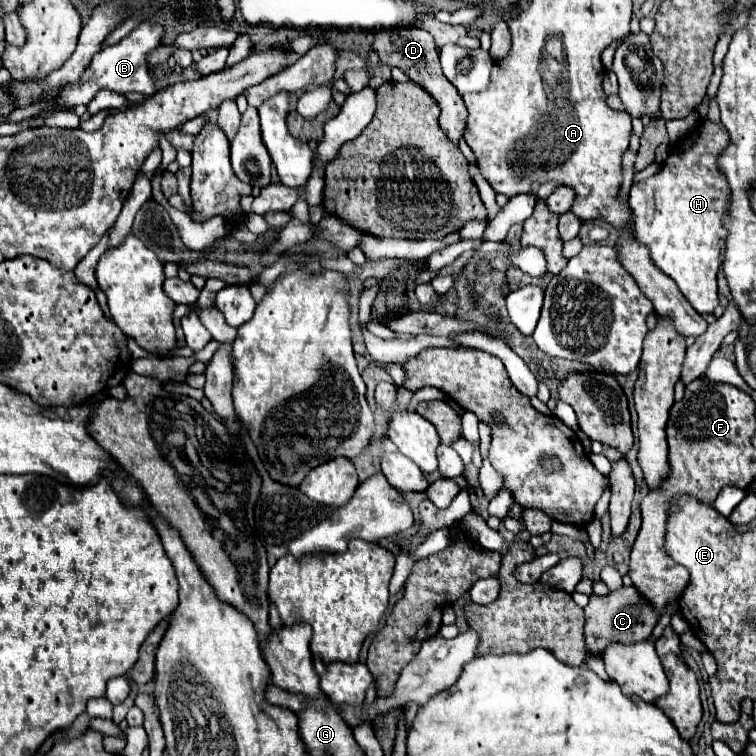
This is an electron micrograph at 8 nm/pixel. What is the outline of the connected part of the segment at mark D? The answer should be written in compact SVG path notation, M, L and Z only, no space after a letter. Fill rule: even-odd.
M391 28L391 30L381 30L375 36L373 42L373 50L377 52L377 56L381 58L381 62L385 62L387 66L397 66L401 68L415 84L419 84L421 88L425 88L439 104L441 108L441 118L439 124L445 130L445 134L449 136L449 140L453 144L459 144L459 140L465 134L465 122L467 122L467 108L461 100L461 96L457 94L455 86L443 76L441 72L441 64L439 64L439 50L437 44L433 40L433 36L427 30L421 28Z

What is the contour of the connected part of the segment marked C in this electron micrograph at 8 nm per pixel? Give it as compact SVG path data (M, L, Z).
M623 586L615 592L609 592L607 596L591 594L589 604L585 606L585 642L587 642L587 648L593 654L601 654L605 650L605 646L613 644L613 642L647 640L651 636L651 630L655 628L657 620L667 610L677 612L677 600L671 600L665 608L657 610L655 606L651 606L651 602L645 596L641 596L639 590L635 590L635 586L629 586L629 588Z

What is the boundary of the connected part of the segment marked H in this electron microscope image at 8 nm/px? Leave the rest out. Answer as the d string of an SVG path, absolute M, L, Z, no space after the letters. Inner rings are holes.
M709 120L701 122L685 142L677 144L675 150L663 162L663 168L645 182L637 182L631 186L629 208L633 212L633 236L637 242L649 248L651 262L675 280L681 294L689 300L689 304L699 314L713 314L719 304L717 298L717 272L725 260L725 238L727 230L723 220L729 210L729 186L727 178L717 168L717 160L721 152L729 146L729 134L721 124L713 124Z

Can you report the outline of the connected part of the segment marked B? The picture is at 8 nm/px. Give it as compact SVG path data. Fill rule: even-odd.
M143 22L139 28L135 28L129 36L125 36L119 44L113 46L105 46L91 62L89 70L85 70L85 74L69 84L65 90L61 90L59 98L61 104L53 110L63 110L63 108L75 108L77 104L89 104L93 100L93 96L97 94L97 90L113 90L119 94L127 94L127 92L139 92L145 96L151 96L155 92L153 80L149 76L149 66L147 66L147 56L161 44L161 38L165 34L165 24L161 22Z

